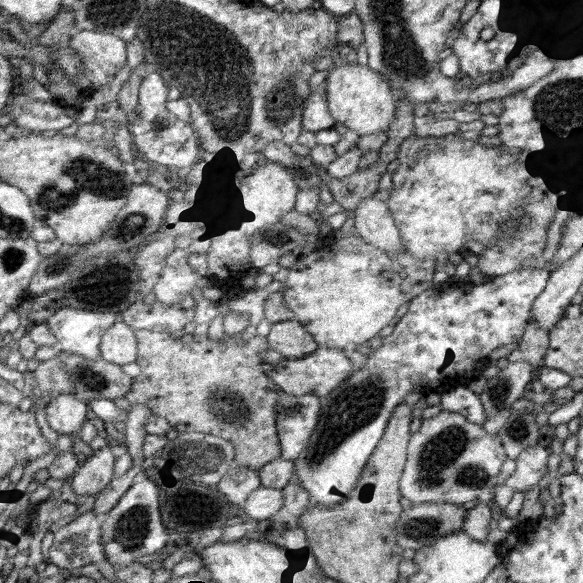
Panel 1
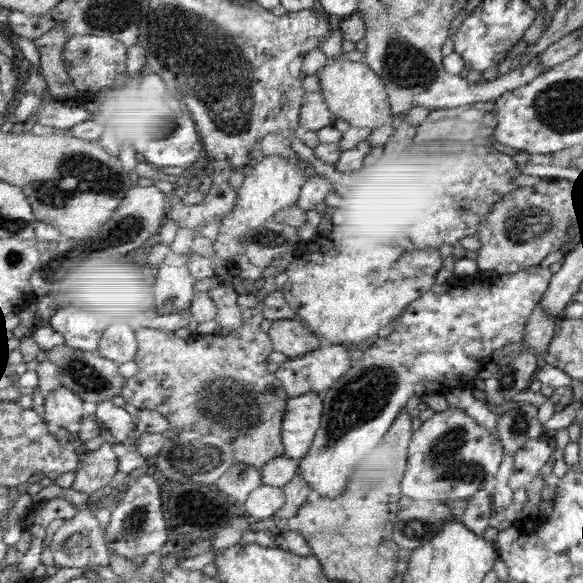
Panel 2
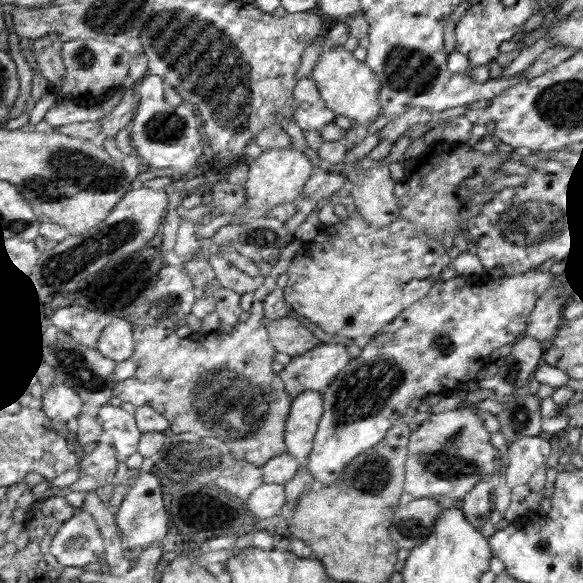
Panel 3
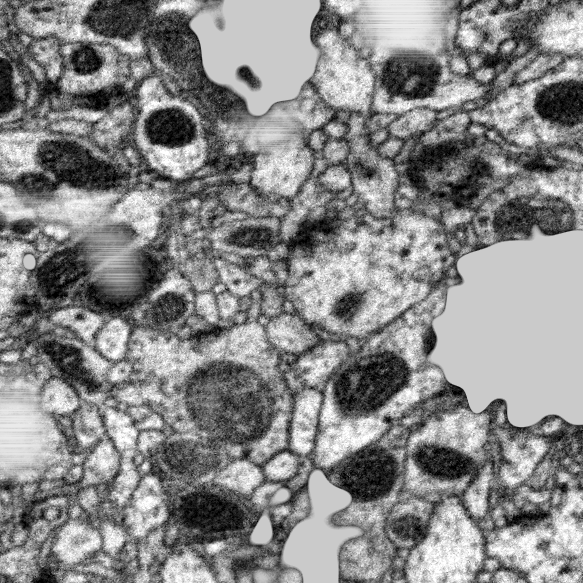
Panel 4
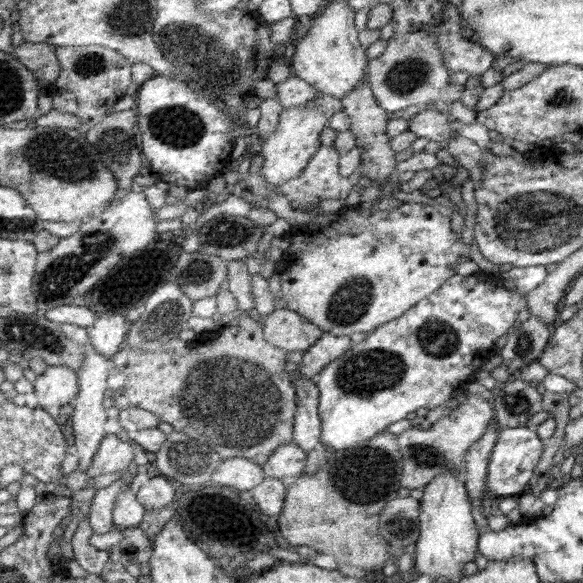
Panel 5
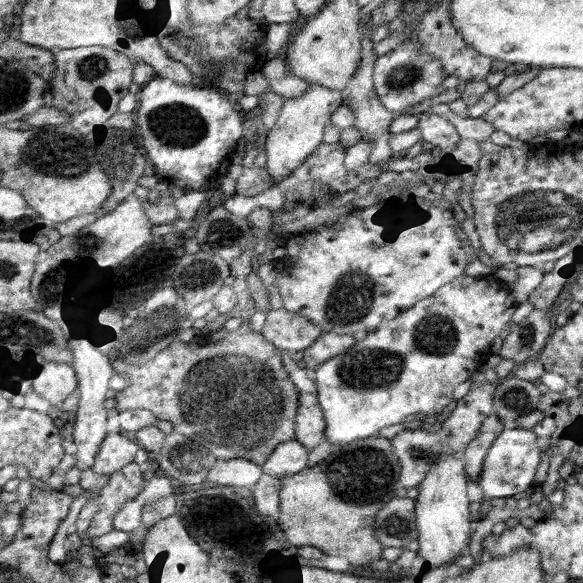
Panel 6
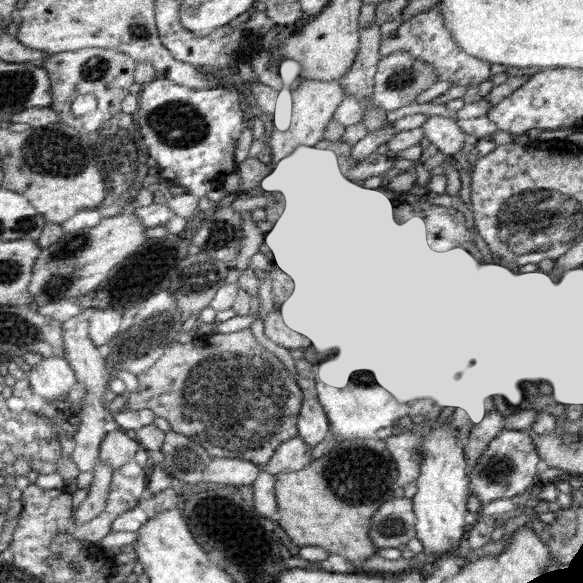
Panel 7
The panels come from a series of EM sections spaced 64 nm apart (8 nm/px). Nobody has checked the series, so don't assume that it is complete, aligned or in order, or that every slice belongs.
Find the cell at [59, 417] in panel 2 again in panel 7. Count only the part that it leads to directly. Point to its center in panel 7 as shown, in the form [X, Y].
[52, 378]

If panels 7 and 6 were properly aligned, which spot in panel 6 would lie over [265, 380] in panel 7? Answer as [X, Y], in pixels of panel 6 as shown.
[265, 380]

